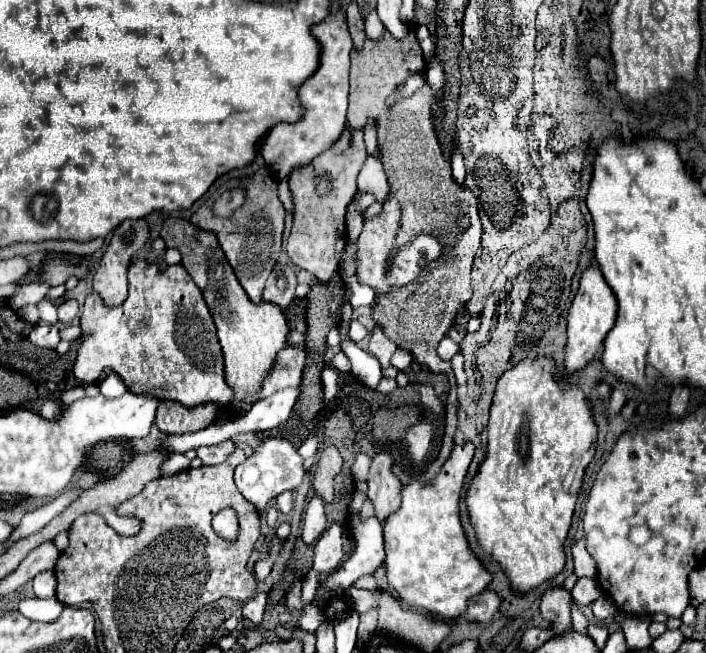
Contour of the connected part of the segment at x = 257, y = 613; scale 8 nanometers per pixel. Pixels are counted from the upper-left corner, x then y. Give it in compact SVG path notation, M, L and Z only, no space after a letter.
M257 592L249 602L245 602L243 616L249 618L253 624L259 624L263 620L265 604L267 604L267 594L265 592Z

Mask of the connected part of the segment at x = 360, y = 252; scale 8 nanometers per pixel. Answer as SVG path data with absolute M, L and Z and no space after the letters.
M387 198L383 204L381 214L371 216L365 220L363 230L357 238L357 280L361 284L367 284L375 290L375 294L385 294L393 288L401 288L417 280L417 276L423 272L423 268L437 258L443 258L447 252L453 250L453 244L441 242L435 234L417 234L407 244L397 246L395 236L399 232L401 222L401 204L395 198Z

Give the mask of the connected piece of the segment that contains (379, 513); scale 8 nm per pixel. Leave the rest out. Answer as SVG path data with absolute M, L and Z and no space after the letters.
M377 452L369 470L369 498L375 504L375 516L383 522L401 504L401 482L393 474L395 456L391 452Z

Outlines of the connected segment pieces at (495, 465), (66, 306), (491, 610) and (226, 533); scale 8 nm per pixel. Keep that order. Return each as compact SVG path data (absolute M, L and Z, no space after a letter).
M549 356L521 360L497 380L487 454L467 490L467 512L477 542L501 566L511 590L527 594L565 570L565 538L585 468L595 456L597 426L579 386L555 374Z
M65 300L63 304L59 304L57 310L59 310L59 322L71 324L77 318L79 306L77 306L77 300Z
M485 590L479 596L473 596L469 600L465 620L467 622L489 622L493 614L499 610L499 604L501 604L499 596L493 590Z
M223 508L219 510L219 514L215 514L213 518L213 530L227 542L235 542L237 540L237 530L239 530L239 522L237 522L237 512L233 508Z

